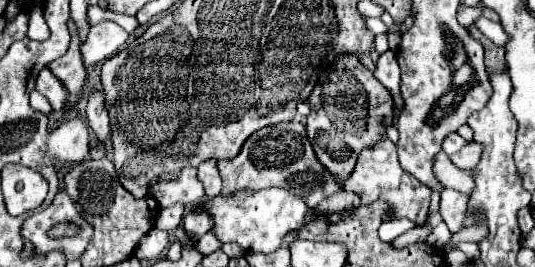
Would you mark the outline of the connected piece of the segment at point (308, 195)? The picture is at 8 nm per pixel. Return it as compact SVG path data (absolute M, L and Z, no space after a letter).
M292 120L292 122L280 122L274 126L266 126L258 132L254 132L242 146L240 154L232 160L220 160L218 170L222 176L222 192L230 194L236 190L262 190L262 188L286 188L308 208L316 208L324 198L336 194L342 186L332 172L328 172L320 160L316 160L316 152L312 150L312 144L306 136L306 126Z

